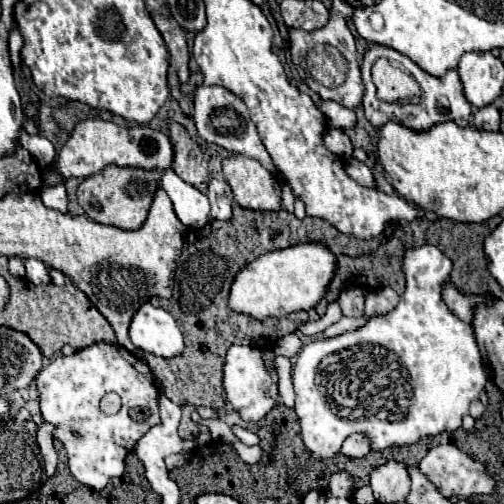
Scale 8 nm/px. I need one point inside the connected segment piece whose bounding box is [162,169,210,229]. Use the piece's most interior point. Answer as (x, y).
(192, 207)

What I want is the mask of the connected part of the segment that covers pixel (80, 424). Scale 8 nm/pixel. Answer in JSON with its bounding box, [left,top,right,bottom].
[36,343,160,491]

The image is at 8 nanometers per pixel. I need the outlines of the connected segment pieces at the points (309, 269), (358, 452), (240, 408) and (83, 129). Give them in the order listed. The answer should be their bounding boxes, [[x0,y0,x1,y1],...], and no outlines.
[[230,243,336,319],[340,435,370,459],[224,345,278,423],[54,119,174,177]]

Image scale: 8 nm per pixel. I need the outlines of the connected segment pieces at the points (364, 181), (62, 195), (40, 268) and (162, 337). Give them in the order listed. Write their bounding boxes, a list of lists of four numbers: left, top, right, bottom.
[[346,159,376,187],[42,181,68,213],[24,259,52,285],[130,303,184,359]]

